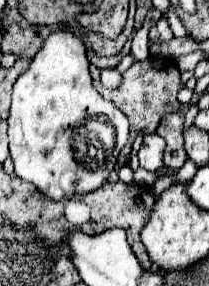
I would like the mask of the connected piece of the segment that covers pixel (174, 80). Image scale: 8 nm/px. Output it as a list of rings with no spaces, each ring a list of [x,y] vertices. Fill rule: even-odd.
[[[146,57],[142,61],[136,61],[122,77],[122,85],[116,87],[116,89],[108,89],[102,85],[100,81],[100,69],[96,65],[90,65],[90,75],[94,79],[94,87],[110,101],[114,101],[124,113],[126,117],[130,119],[130,139],[126,143],[126,147],[122,149],[120,157],[118,157],[118,163],[120,165],[126,165],[128,161],[128,155],[132,153],[132,143],[134,143],[134,137],[140,129],[144,129],[146,133],[154,133],[154,129],[158,127],[160,119],[166,115],[166,113],[172,113],[172,111],[178,111],[180,109],[180,101],[178,101],[178,91],[184,87],[184,81],[180,79],[180,71],[178,67],[168,61],[168,59],[158,59],[158,57]]]

